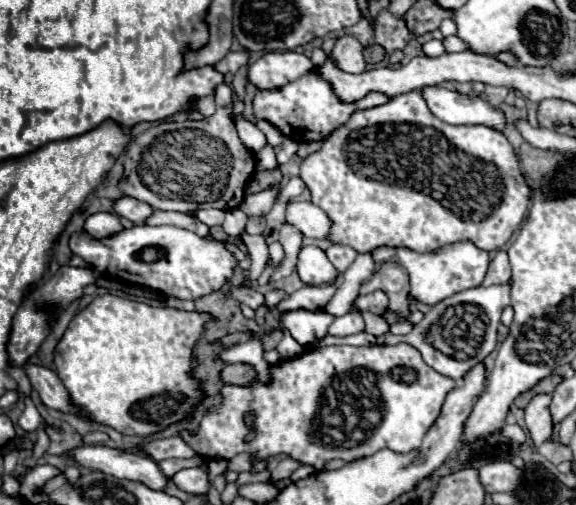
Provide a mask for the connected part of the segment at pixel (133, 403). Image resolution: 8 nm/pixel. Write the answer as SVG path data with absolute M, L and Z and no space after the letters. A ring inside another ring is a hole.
M105 294L105 296L97 296L87 308L83 308L69 324L65 336L61 338L61 342L57 344L57 352L55 352L55 372L57 376L61 376L61 382L67 386L71 398L75 404L79 404L83 408L85 414L93 416L95 422L99 424L105 424L105 426L111 426L115 428L117 432L121 434L127 434L127 436L141 436L141 438L149 438L165 428L169 428L171 424L175 422L183 422L187 418L191 418L191 414L195 412L195 408L205 400L205 394L201 390L201 382L195 378L195 366L197 366L197 356L193 354L195 352L195 346L197 342L203 338L203 328L209 324L211 320L211 314L207 312L187 312L187 310L175 310L175 308L155 308L155 306L147 306L143 302L133 302L133 300L127 300L127 298L119 298L119 296L113 296L113 294Z

